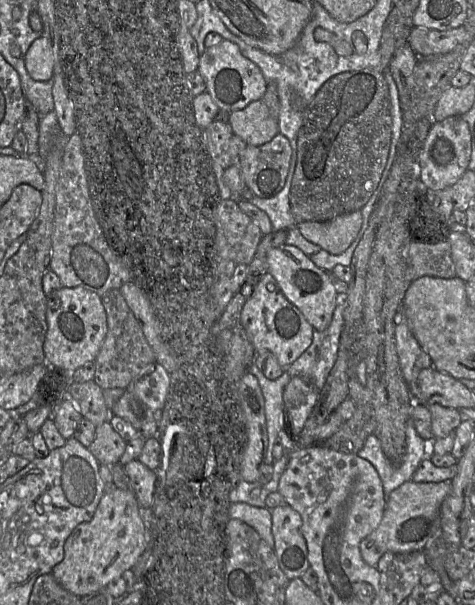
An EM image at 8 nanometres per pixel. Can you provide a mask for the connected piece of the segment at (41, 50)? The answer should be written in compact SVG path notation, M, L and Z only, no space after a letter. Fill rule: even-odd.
M46 37L36 39L25 54L25 65L33 80L52 80L55 67L52 42Z

